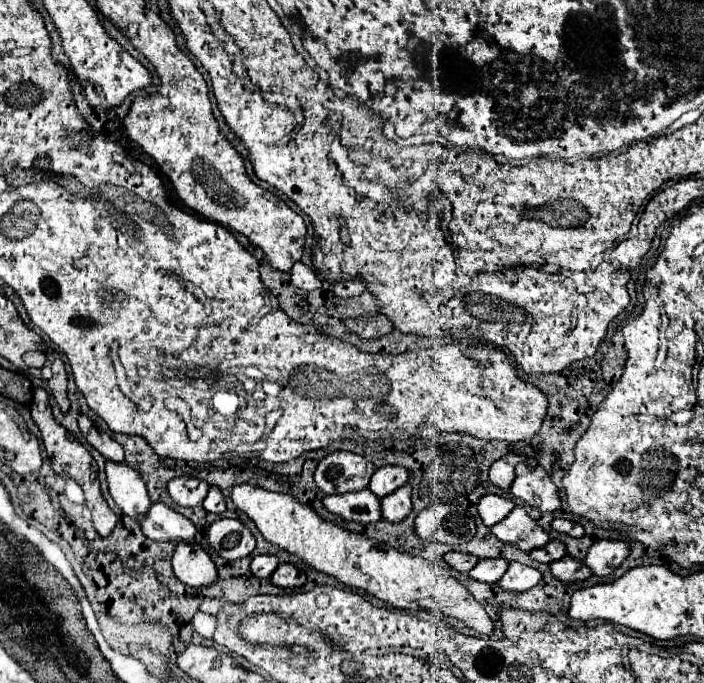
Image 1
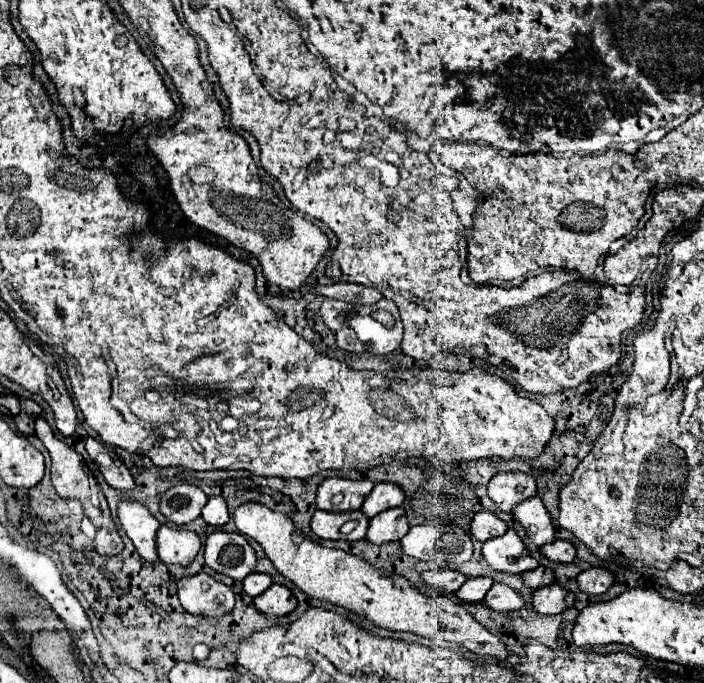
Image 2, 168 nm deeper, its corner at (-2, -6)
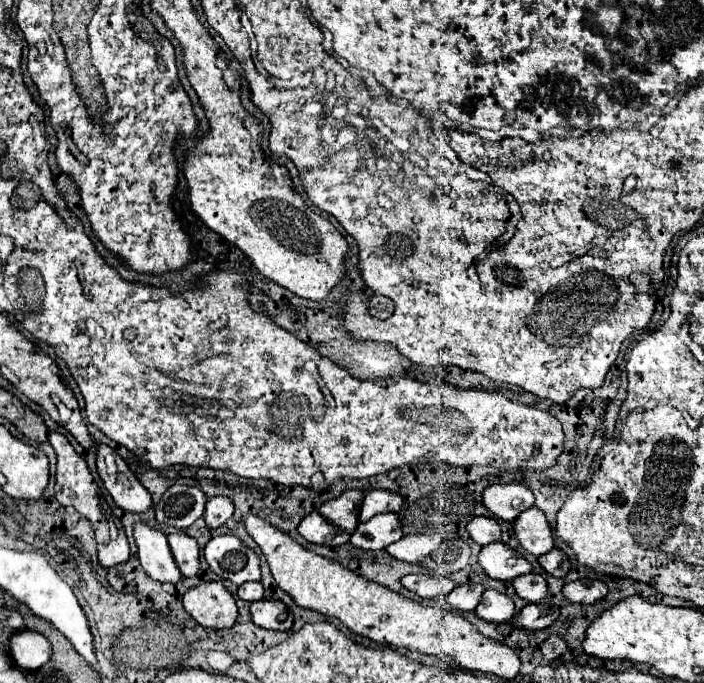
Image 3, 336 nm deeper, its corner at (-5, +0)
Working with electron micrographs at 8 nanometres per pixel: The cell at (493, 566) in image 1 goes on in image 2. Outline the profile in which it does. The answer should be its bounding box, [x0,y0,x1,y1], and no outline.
[456,578,492,604]

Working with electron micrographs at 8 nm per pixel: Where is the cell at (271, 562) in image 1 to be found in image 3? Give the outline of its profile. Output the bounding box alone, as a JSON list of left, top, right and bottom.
[239,582,265,602]

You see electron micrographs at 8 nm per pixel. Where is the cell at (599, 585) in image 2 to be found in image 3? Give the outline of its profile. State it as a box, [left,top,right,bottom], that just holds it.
[563,578,609,604]

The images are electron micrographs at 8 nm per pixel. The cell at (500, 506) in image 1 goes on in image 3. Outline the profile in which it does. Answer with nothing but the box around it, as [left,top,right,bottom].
[467,516,501,546]

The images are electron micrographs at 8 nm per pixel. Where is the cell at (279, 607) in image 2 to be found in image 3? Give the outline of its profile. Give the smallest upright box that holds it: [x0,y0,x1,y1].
[251,598,293,630]

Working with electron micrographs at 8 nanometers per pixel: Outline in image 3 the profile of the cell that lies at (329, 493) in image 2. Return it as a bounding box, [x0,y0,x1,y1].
[319,490,365,532]

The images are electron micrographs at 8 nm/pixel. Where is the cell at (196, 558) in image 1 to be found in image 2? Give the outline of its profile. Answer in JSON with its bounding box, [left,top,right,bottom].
[178,572,234,618]

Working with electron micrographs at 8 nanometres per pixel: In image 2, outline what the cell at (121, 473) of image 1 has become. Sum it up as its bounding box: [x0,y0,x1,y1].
[118,500,160,564]

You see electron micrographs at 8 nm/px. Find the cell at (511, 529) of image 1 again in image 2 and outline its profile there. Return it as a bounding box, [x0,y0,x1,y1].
[482,530,538,574]

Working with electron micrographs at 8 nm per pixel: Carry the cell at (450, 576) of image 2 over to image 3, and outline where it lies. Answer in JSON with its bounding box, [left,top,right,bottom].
[403,574,455,598]

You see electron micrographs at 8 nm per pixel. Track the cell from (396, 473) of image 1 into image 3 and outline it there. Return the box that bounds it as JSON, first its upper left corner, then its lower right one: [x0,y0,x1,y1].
[359,490,403,522]

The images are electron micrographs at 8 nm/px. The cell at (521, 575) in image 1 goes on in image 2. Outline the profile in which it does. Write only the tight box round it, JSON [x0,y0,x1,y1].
[482,582,524,614]

